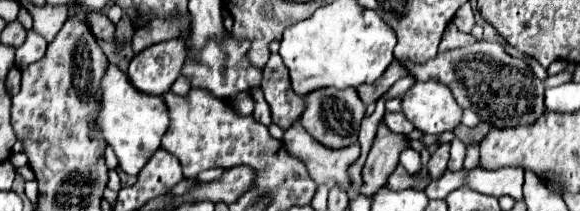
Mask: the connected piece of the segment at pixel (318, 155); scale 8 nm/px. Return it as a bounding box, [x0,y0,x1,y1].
[283,123,359,191]

